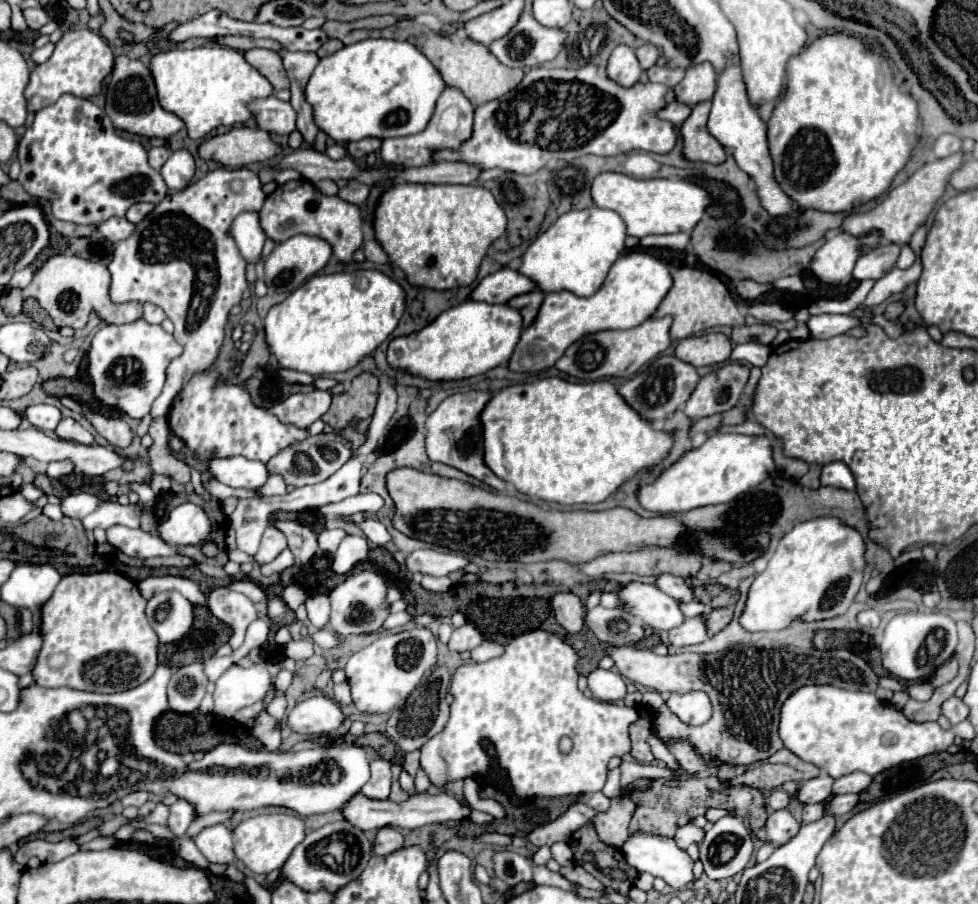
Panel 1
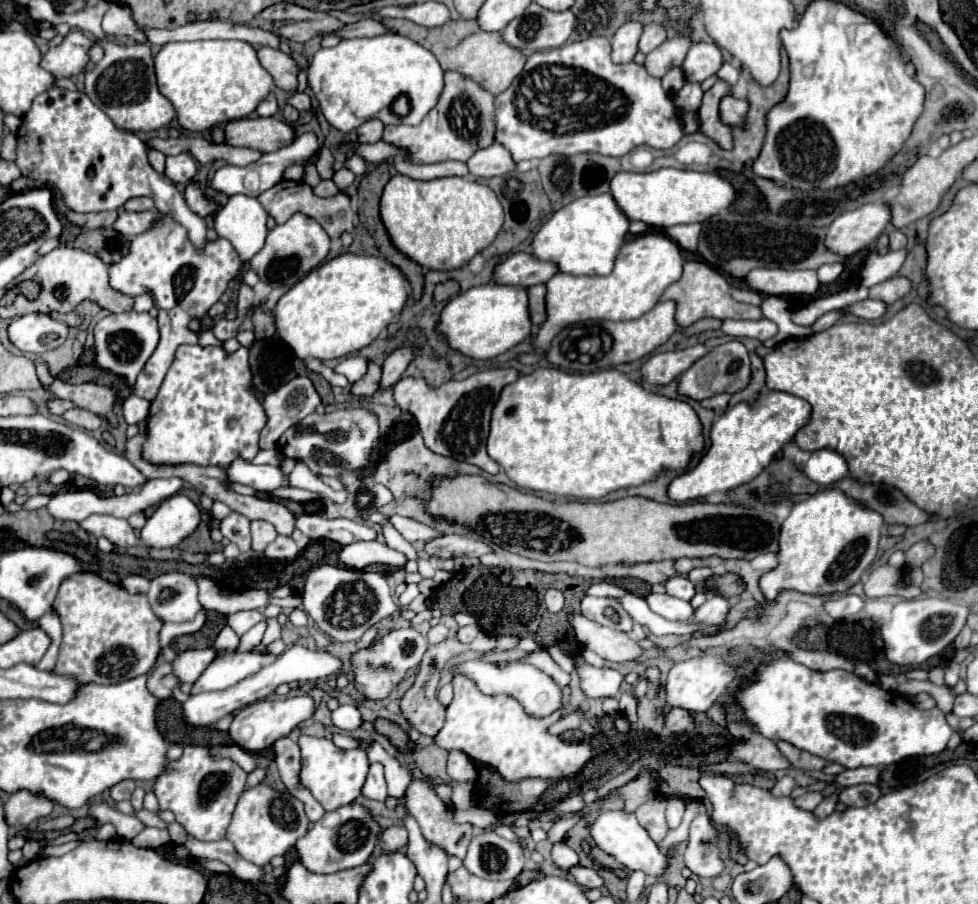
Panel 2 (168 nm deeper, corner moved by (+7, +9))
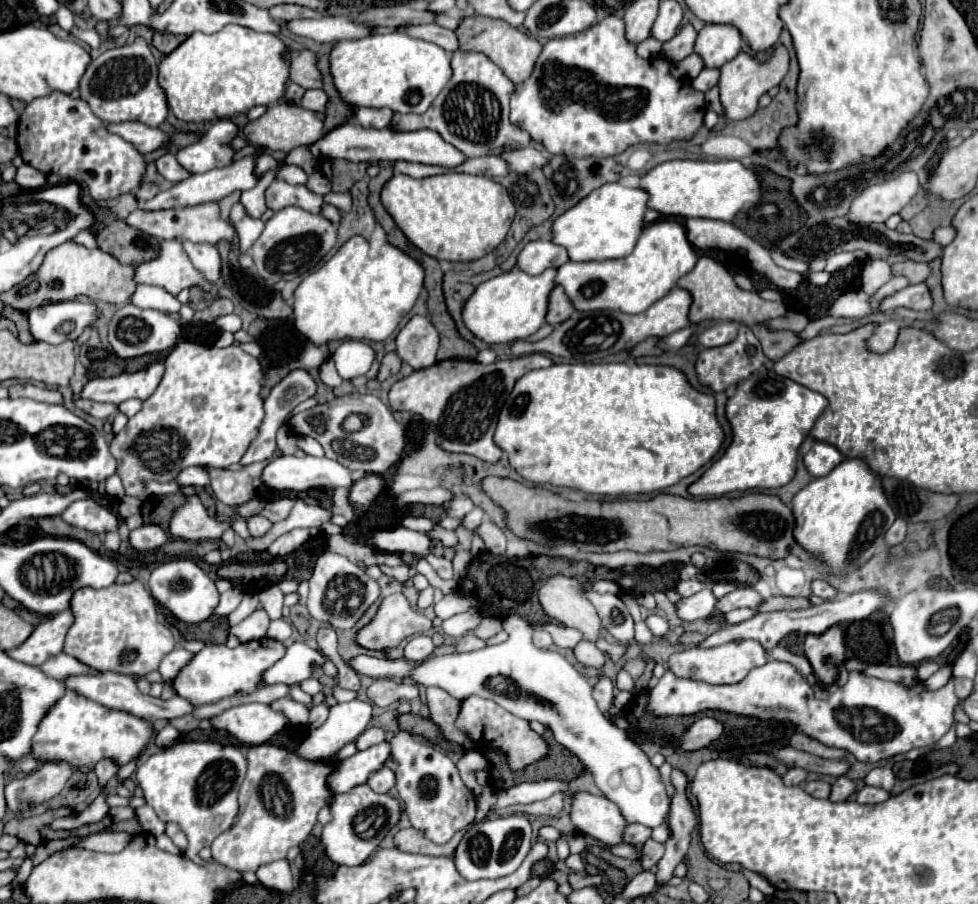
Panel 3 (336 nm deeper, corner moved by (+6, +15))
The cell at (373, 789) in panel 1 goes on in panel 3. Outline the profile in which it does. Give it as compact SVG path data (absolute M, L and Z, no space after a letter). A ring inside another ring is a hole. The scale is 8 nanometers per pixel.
M381 767L379 771L375 771L375 773L369 777L367 785L369 785L375 793L389 793L389 791L393 789L393 785L395 785L395 775L393 775L387 767Z

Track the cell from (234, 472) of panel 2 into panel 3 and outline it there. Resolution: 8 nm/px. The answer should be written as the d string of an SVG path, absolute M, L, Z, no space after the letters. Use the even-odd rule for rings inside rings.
M275 457L261 473L263 485L277 491L307 491L313 487L351 487L351 471L327 457Z

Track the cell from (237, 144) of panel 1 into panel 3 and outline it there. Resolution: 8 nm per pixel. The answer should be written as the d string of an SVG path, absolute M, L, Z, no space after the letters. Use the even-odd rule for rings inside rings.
M275 103L267 109L267 113L263 117L259 117L257 121L249 121L243 127L243 135L255 145L255 147L267 147L271 151L285 151L289 153L295 147L301 145L311 145L313 141L317 141L323 135L323 113L315 113L315 111L307 111L299 105L289 105L289 103Z

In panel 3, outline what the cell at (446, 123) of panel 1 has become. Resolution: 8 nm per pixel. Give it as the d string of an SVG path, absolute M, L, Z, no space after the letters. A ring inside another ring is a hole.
M455 51L451 57L453 77L439 93L435 105L431 105L423 115L401 115L395 113L391 121L393 131L417 131L431 129L437 131L443 141L457 147L465 157L497 155L503 149L527 147L529 135L509 123L509 95L513 93L513 83L503 75L503 71L491 63L483 53L463 53ZM447 105L447 119L445 119Z

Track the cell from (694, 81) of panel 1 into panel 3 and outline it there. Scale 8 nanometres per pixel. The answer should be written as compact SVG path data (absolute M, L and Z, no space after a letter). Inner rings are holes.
M705 25L699 35L697 35L697 41L695 41L695 53L703 59L705 67L711 67L711 69L719 69L721 65L725 65L727 61L731 61L739 51L741 51L741 35L735 27L731 25Z

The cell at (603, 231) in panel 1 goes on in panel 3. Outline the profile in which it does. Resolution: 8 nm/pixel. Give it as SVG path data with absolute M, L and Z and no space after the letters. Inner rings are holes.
M607 183L589 193L585 201L579 201L577 205L573 205L573 209L567 209L553 221L551 241L565 247L569 259L577 263L627 257L633 251L637 237L643 229L645 209L647 209L645 191L623 187L621 183Z

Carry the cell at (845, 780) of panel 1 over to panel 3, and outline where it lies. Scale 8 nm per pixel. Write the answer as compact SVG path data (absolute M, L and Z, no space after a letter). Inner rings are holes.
M875 767L865 775L865 785L873 785L873 787L881 787L881 789L891 789L895 783L895 775L889 767Z

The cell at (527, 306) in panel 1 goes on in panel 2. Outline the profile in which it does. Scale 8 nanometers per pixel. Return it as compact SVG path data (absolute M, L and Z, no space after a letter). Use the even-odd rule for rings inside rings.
M536 285L528 289L530 293L530 317L534 327L540 327L546 321L546 287Z

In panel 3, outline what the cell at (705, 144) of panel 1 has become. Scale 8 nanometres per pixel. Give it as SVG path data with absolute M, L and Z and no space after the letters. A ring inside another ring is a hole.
M777 45L771 53L771 57L765 63L759 63L755 57L747 55L747 53L739 53L735 59L727 61L719 71L719 99L723 105L723 113L727 119L733 121L745 121L749 119L755 111L757 111L757 101L763 93L767 93L771 87L779 85L783 81L783 77L787 75L789 69L789 55L787 49Z

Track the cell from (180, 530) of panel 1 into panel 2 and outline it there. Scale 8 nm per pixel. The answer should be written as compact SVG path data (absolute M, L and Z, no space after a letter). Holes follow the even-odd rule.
M172 495L156 509L140 531L146 547L176 547L200 523L200 509L186 495Z

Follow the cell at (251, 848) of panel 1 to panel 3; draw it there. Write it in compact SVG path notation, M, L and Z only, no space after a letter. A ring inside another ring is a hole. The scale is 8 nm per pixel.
M275 745L249 747L247 759L249 759L249 771L239 791L239 813L233 825L225 833L221 833L211 845L213 859L235 871L255 871L259 865L285 859L291 847L301 845L309 837L313 825L317 823L319 809L329 805L331 801L331 791L325 785L325 777L331 773L327 765L317 763L317 761L299 759L291 755L291 751L279 749Z

